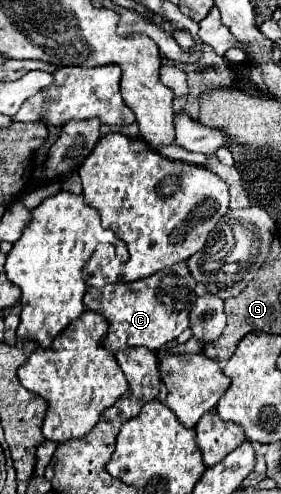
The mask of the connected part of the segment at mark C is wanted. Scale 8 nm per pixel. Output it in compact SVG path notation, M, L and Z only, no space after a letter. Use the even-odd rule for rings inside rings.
M178 262L176 266L168 266L152 276L136 280L136 282L106 284L102 288L90 286L84 294L84 306L86 306L86 310L92 310L92 312L102 314L106 318L106 322L108 322L108 334L104 340L106 350L120 352L120 350L126 350L132 346L146 346L150 350L160 350L164 344L170 344L180 332L184 332L188 328L188 314L190 314L194 300L196 300L194 286L196 286L196 280L192 278L188 264Z

